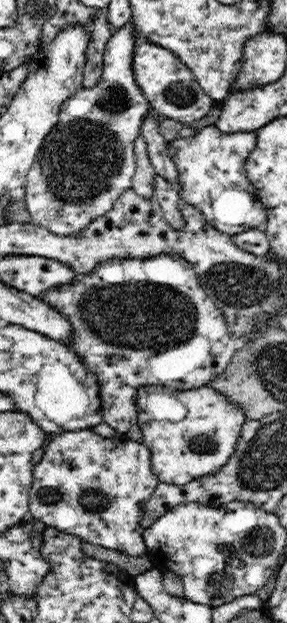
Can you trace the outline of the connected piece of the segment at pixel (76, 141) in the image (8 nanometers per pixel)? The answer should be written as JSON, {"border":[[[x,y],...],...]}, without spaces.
{"border":[[[132,22],[113,32],[103,51],[103,69],[99,83],[95,87],[75,91],[62,103],[59,119],[43,140],[35,163],[28,172],[24,203],[32,223],[55,235],[73,236],[82,233],[98,216],[111,211],[125,191],[132,189],[132,178],[137,167],[134,141],[141,136],[143,118],[147,112],[152,111],[134,76],[132,55],[139,42],[134,33]]]}

